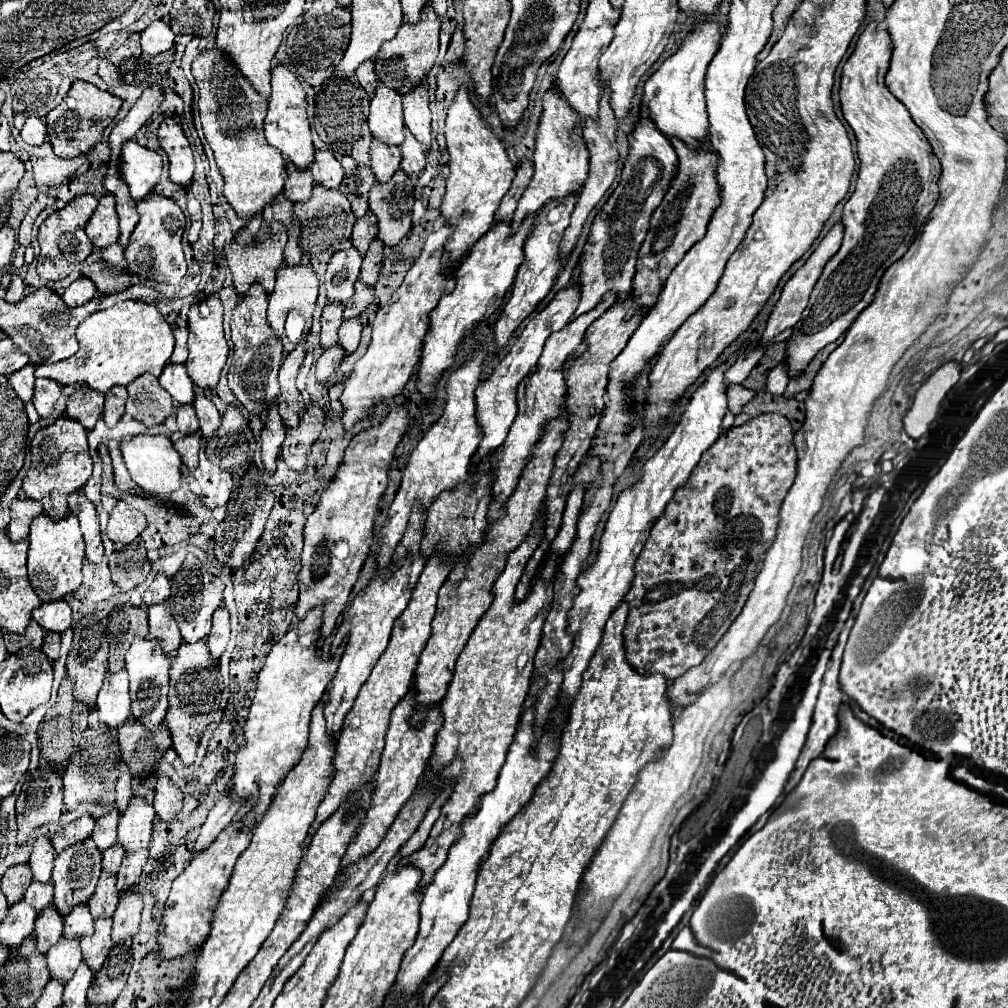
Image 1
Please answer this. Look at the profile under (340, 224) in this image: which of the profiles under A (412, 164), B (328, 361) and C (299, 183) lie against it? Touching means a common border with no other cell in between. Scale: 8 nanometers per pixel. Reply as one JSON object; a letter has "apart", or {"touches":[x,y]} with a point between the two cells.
{"A":"apart","B":"apart","C":{"touches":[308,198]}}

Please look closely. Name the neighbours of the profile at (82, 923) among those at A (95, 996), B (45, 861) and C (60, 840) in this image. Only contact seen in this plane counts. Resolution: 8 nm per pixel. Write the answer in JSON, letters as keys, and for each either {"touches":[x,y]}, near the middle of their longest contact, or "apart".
{"A":"apart","B":"apart","C":"apart"}

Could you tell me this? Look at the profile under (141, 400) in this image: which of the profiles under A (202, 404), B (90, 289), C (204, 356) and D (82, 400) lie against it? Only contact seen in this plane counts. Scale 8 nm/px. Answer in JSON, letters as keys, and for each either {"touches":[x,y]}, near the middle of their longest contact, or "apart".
{"A":"apart","B":"apart","C":"apart","D":"apart"}

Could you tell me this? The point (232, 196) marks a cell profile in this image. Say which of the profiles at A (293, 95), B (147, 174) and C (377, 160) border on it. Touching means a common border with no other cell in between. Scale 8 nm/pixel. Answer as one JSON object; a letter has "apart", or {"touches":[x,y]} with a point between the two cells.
{"A":{"touches":[266,138]},"B":"apart","C":"apart"}

